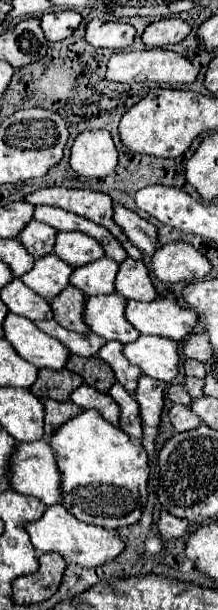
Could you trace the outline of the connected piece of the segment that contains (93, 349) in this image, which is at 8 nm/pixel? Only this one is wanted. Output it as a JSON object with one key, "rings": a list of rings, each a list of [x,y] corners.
{"rings":[[[51,319],[51,321],[39,321],[39,323],[35,323],[35,325],[37,325],[43,333],[47,333],[49,337],[61,341],[61,343],[69,349],[69,353],[73,353],[73,355],[93,357],[93,355],[97,355],[99,347],[103,347],[103,343],[105,343],[105,339],[97,337],[95,333],[85,333],[85,335],[81,335],[81,333],[67,331],[65,327],[59,327],[59,323],[55,323],[53,319]]]}

